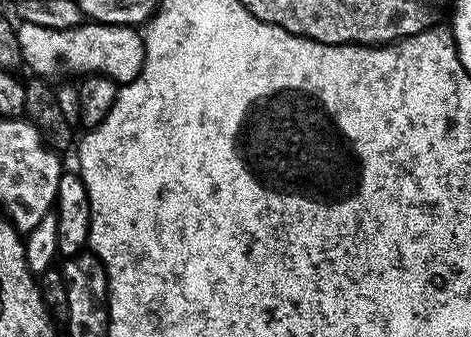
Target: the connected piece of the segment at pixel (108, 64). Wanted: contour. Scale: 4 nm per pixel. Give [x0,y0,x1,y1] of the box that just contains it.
[16,21,144,86]

